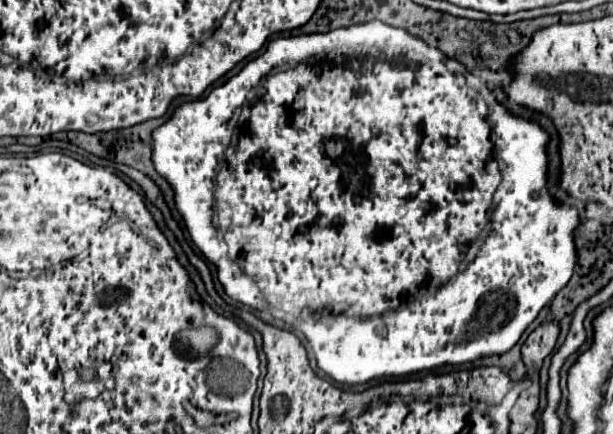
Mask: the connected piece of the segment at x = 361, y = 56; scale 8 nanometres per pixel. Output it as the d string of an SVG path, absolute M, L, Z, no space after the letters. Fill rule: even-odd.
M366 22L364 26L338 28L326 34L272 40L266 52L248 62L240 74L214 88L206 98L184 102L174 112L174 116L154 132L152 162L154 168L172 184L176 194L176 208L182 214L194 244L210 262L216 264L218 278L226 294L250 308L268 308L270 312L286 314L286 324L304 332L318 366L328 376L342 384L364 384L374 378L406 376L444 364L466 364L482 356L504 354L518 342L538 312L550 304L556 292L566 286L578 260L572 232L580 218L576 208L556 204L546 190L546 144L548 134L536 122L522 120L506 112L482 81L467 72L458 61L447 59L437 48L429 47L423 40L406 34L406 30L398 30L384 22ZM222 170L224 198L216 198L216 176ZM484 230L488 230L488 234L482 240L474 262L468 262L466 268L460 270L470 244L478 240L480 232ZM492 288L502 290L514 298L514 314L510 314L510 318L502 322L498 330L480 330L474 338L464 340L464 330L460 330L464 328L464 320L474 318L478 300L492 292Z

